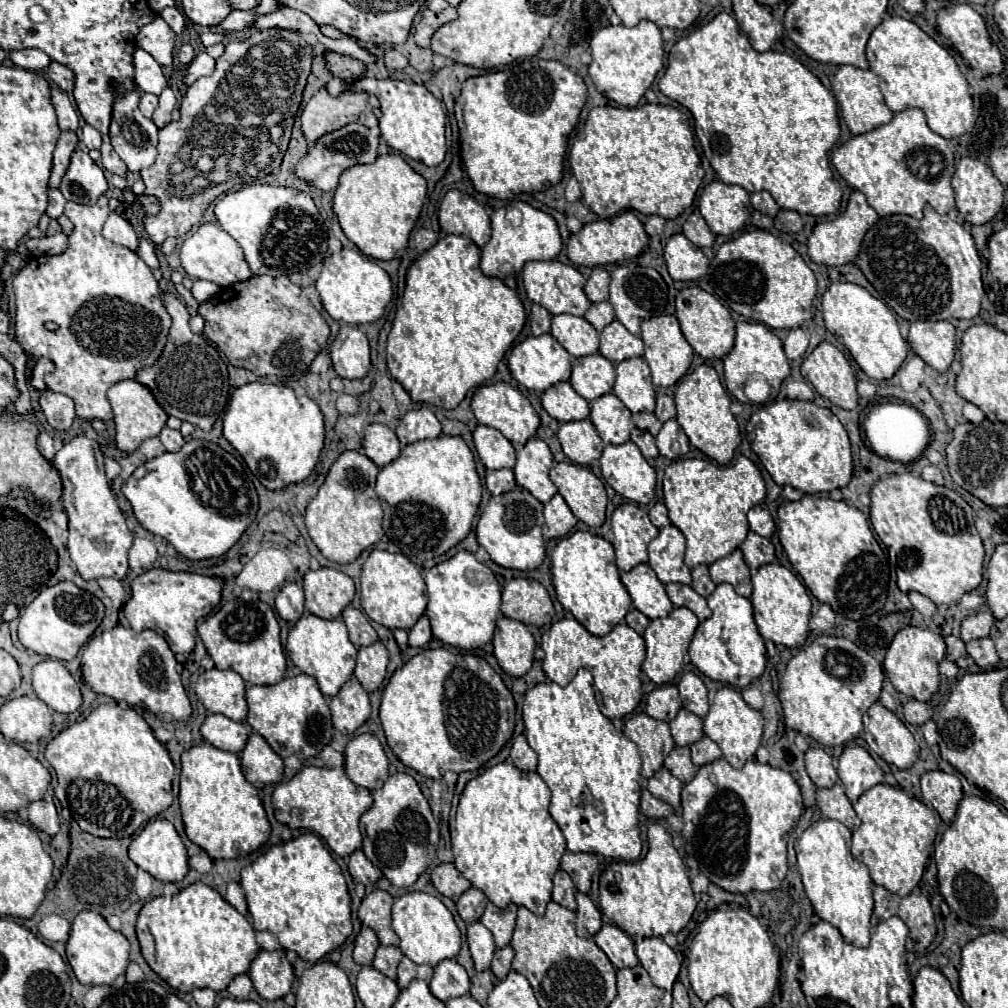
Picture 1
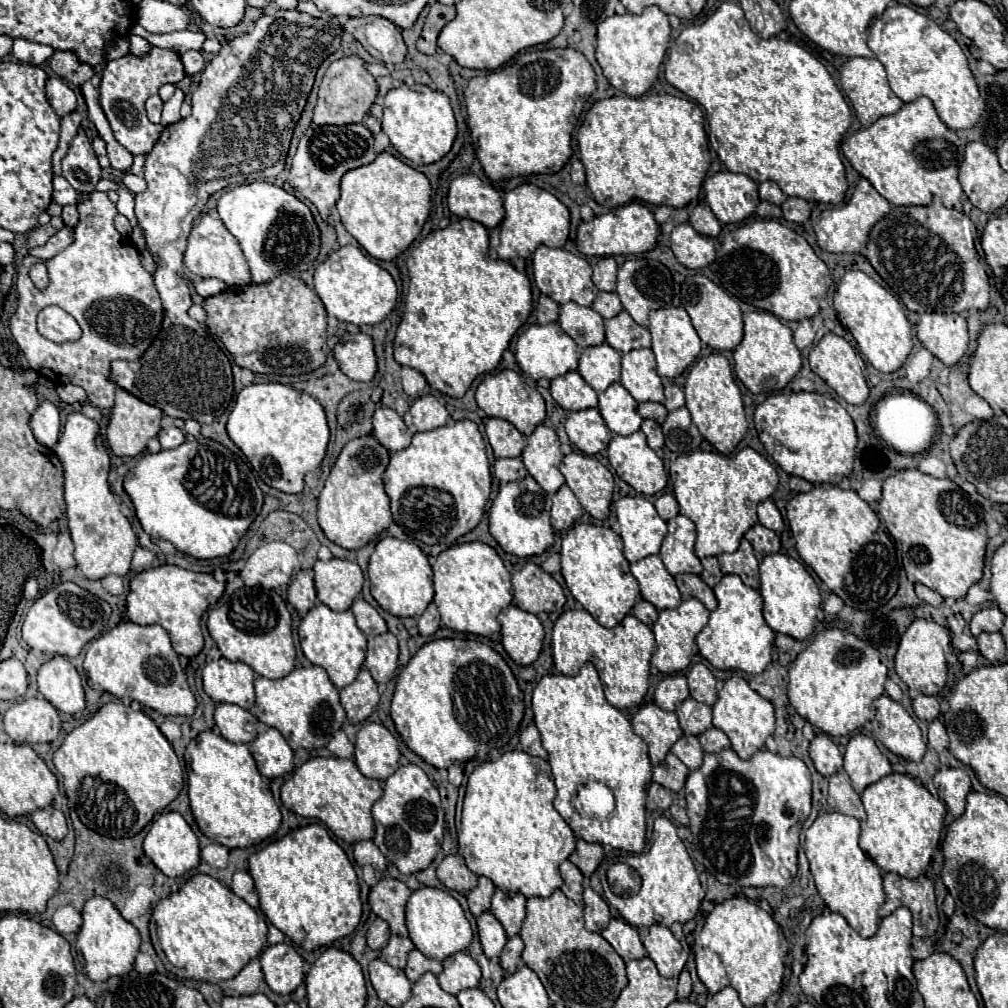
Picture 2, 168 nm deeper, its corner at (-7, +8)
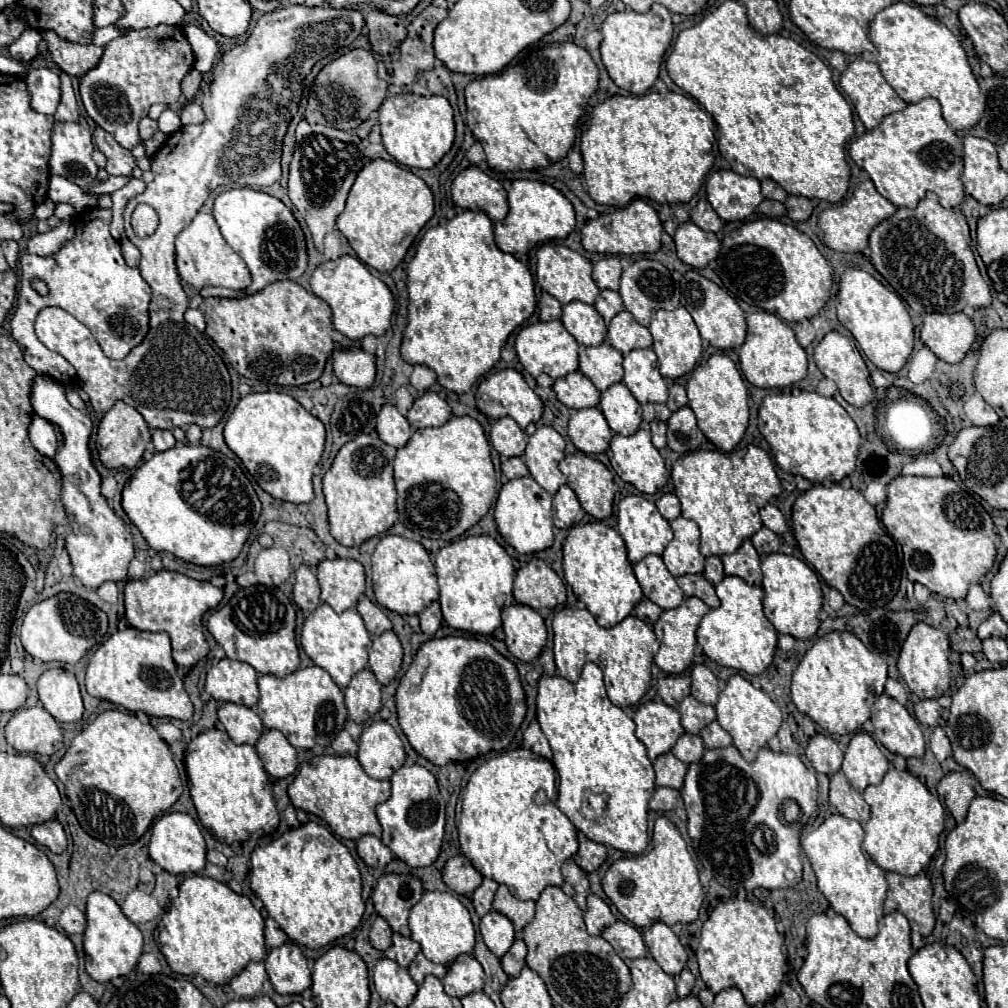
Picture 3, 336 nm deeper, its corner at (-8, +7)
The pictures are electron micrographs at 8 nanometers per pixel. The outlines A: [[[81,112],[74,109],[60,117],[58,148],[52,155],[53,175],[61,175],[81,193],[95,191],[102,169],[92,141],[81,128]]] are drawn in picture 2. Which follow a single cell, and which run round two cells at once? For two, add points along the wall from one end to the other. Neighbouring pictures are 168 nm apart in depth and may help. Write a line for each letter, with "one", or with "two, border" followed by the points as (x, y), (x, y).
A: two, border (79, 128), (70, 139), (67, 149), (61, 158), (61, 174)

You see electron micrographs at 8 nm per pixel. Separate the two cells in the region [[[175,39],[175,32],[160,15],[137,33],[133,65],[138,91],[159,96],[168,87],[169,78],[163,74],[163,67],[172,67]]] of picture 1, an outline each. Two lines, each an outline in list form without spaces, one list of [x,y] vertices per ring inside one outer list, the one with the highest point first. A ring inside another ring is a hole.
[[[157,15],[153,22],[143,25],[137,33],[136,47],[150,54],[159,66],[171,69],[175,39],[175,32],[160,15]]]
[[[136,47],[133,65],[138,91],[159,96],[161,91],[168,87],[168,74],[163,74],[163,67],[141,48]]]

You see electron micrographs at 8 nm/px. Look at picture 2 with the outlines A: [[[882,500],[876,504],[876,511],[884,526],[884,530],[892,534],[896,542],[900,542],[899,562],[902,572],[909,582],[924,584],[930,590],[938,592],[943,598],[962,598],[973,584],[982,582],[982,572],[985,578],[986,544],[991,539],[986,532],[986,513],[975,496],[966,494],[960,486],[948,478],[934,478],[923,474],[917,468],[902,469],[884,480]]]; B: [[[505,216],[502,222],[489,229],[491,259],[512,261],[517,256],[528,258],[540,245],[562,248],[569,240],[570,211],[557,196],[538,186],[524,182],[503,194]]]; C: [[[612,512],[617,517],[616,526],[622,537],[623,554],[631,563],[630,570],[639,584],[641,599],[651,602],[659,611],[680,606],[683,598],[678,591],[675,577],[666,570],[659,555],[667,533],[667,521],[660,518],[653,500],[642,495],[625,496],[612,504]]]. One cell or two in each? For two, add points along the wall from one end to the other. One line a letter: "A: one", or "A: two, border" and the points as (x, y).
A: one
B: one
C: two, border (658, 555), (646, 555), (631, 563)

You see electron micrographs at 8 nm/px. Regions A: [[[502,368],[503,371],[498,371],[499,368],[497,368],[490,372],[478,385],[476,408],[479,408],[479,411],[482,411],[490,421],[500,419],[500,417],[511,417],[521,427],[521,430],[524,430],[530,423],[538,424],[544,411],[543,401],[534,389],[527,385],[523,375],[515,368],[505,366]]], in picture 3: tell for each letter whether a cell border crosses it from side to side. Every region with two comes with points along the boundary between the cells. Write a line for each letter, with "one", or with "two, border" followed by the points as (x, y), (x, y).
A: one

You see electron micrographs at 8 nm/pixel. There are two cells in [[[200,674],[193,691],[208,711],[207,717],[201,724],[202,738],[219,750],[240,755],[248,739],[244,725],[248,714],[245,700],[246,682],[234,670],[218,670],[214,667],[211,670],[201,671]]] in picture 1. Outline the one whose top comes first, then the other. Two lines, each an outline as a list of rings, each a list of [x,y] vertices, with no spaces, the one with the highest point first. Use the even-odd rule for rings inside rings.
[[[213,668],[201,671],[193,691],[208,713],[223,714],[234,722],[246,723],[246,682],[234,670]]]
[[[207,713],[206,715],[200,729],[204,741],[219,750],[240,755],[248,739],[244,723],[234,722],[223,714]]]

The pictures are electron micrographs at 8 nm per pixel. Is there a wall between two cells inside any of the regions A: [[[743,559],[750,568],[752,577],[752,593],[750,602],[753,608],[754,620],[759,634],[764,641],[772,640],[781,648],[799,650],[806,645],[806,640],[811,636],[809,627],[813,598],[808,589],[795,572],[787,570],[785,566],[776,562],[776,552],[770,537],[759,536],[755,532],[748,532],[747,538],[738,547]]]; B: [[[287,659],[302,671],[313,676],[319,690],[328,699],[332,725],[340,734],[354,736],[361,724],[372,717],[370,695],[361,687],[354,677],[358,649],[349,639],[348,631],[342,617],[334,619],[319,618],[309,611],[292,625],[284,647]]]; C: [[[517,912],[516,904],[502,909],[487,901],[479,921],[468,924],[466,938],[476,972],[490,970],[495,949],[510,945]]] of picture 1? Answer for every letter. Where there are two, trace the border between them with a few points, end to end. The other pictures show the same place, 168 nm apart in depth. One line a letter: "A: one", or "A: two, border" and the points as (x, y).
A: two, border (775, 561), (764, 563), (751, 574)
B: two, border (353, 677), (340, 688), (328, 699)
C: two, border (478, 921), (490, 932), (496, 948)

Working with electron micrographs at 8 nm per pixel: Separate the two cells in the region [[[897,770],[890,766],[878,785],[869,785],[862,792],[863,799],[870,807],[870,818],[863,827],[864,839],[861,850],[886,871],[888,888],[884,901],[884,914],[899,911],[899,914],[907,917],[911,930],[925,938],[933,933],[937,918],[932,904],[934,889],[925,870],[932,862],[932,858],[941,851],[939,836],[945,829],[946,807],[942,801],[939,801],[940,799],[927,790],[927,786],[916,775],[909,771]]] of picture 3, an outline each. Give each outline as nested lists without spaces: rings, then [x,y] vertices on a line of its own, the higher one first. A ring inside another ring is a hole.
[[[890,766],[878,785],[869,785],[862,792],[863,799],[870,807],[870,818],[863,827],[864,839],[861,850],[886,872],[915,876],[925,873],[932,858],[941,851],[939,836],[945,829],[946,807],[927,790],[927,786],[916,775],[909,771],[897,770]]]
[[[886,872],[888,883],[884,901],[884,914],[899,911],[908,919],[911,930],[923,938],[931,935],[937,914],[932,898],[934,889],[927,873],[915,876]]]

